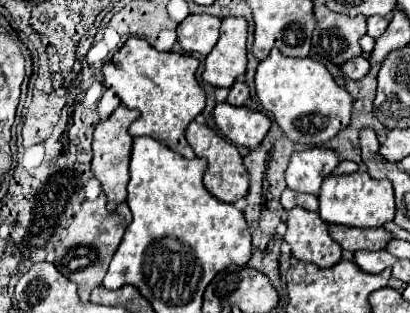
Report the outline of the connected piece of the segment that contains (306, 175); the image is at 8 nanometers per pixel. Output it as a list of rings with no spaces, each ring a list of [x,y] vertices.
[[[305,149],[291,155],[287,167],[287,187],[301,193],[319,195],[319,187],[325,177],[339,165],[337,153],[329,149]]]

